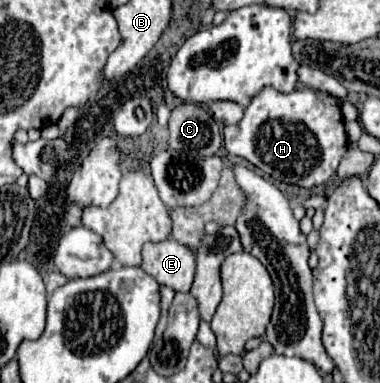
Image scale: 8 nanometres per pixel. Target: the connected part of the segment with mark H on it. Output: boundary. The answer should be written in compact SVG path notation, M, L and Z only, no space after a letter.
M265 88L265 92L253 98L253 104L245 108L245 116L239 124L225 126L223 140L231 156L249 160L273 180L307 190L325 186L337 172L337 166L349 148L341 102L327 92L315 92L309 88L299 88L289 96Z

